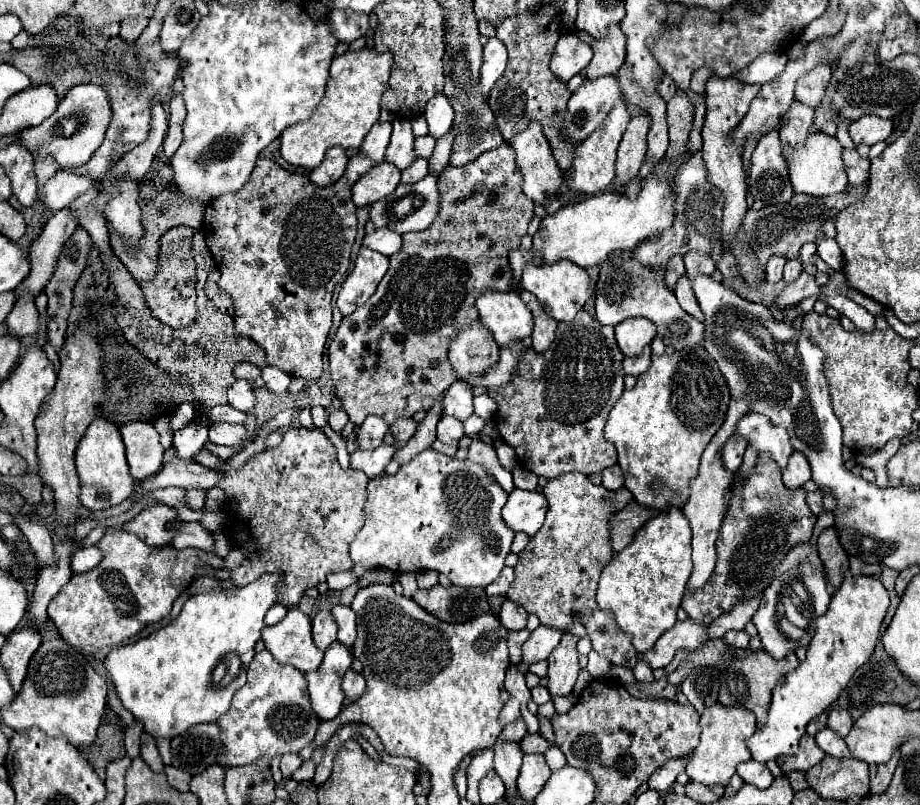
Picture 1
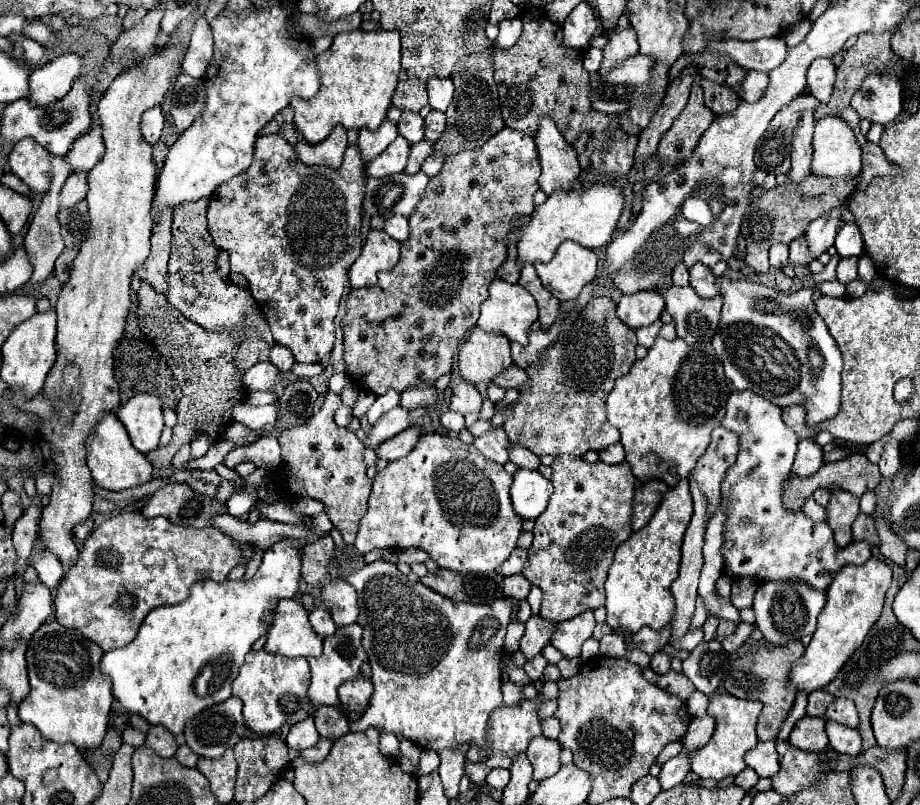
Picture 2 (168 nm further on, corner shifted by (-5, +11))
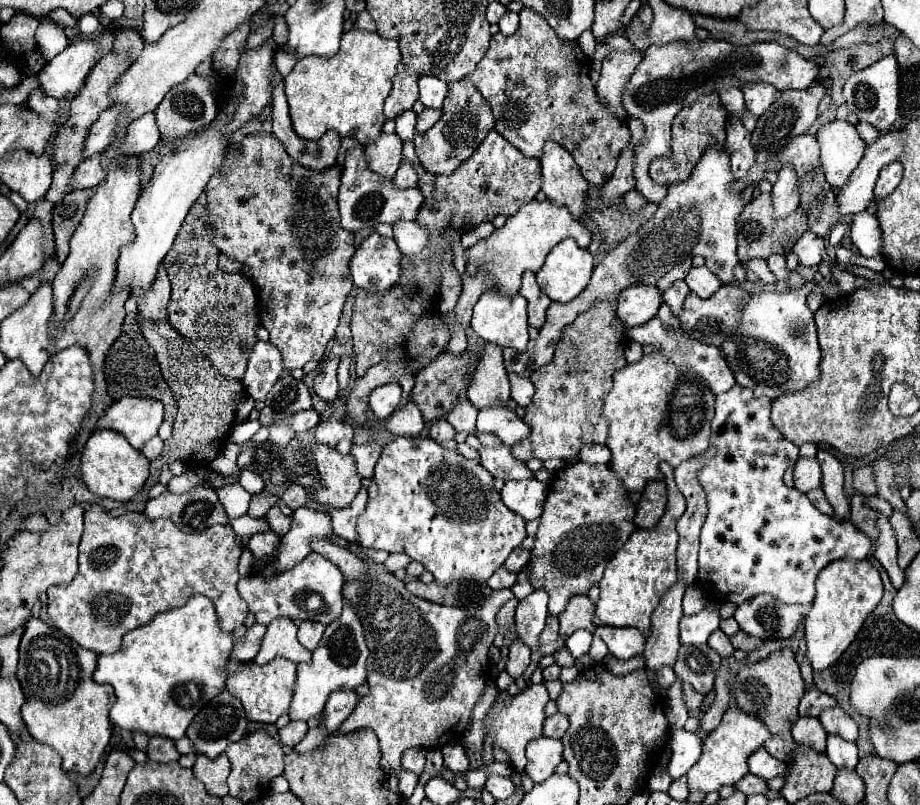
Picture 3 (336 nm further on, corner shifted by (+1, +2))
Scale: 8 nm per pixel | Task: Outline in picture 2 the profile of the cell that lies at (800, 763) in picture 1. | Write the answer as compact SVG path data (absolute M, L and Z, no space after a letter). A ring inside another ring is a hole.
M808 718L796 722L788 742L804 752L824 752L828 748L828 736L824 732L824 720L822 718Z

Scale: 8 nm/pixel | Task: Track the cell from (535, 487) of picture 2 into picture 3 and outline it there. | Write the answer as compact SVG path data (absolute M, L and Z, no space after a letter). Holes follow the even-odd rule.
M536 479L506 481L500 491L500 497L510 511L522 515L526 521L532 521L542 515L548 487Z

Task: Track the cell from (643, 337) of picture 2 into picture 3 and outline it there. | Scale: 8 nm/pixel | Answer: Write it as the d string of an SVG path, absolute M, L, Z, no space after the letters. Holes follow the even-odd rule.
M652 317L648 323L632 327L628 335L630 335L630 339L638 341L640 345L656 345L666 355L670 355L670 357L674 355L674 365L682 367L682 371L690 371L690 373L700 375L708 383L708 387L712 389L714 395L720 395L720 393L728 391L736 383L734 373L730 371L730 367L726 363L726 357L722 355L722 349L716 347L716 345L706 345L706 343L698 343L696 339L690 339L686 335L686 331L682 331L682 327L670 327L668 329L658 317Z

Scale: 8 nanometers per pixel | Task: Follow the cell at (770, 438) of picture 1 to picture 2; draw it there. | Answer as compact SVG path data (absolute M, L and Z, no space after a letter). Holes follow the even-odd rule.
M752 390L732 392L722 426L740 438L738 460L722 480L722 494L728 496L728 520L722 546L728 574L734 578L752 576L762 582L800 578L816 590L826 590L840 568L864 564L872 556L870 544L852 542L846 548L838 548L826 522L814 524L804 512L798 514L784 508L782 486L792 470L798 436L784 424L780 408Z

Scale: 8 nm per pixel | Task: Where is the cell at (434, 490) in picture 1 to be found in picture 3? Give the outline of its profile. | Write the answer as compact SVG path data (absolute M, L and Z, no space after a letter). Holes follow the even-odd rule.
M398 437L382 447L376 463L374 481L380 491L358 517L358 545L368 549L384 549L390 553L406 553L420 561L438 585L454 581L486 581L526 537L526 521L514 515L494 489L492 475L458 451L444 449L430 437Z

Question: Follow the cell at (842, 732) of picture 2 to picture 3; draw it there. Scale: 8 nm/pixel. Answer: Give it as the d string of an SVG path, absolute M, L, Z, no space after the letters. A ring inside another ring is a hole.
M828 735L826 755L838 769L854 769L856 763L858 763L858 747L856 747L856 743L844 741L838 735Z

